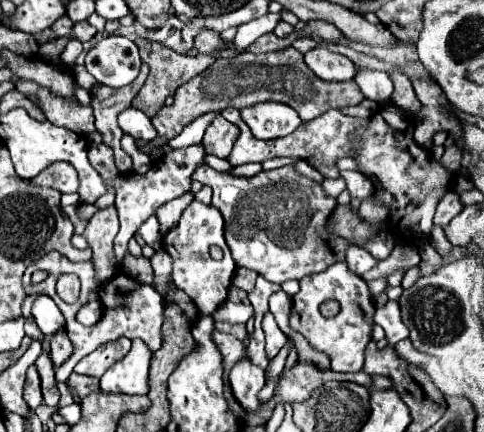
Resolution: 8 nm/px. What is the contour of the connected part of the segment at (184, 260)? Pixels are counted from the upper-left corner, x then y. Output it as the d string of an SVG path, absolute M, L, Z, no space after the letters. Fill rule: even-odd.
M192 201L190 207L184 211L180 223L168 231L164 235L164 249L170 253L172 261L174 261L174 285L184 291L194 305L198 305L198 313L200 315L212 315L224 301L232 283L232 275L234 275L234 259L230 255L230 249L224 241L224 219L220 215L220 211L212 205L204 205L200 201ZM212 245L218 245L224 251L224 259L222 261L214 261L208 253L208 249Z

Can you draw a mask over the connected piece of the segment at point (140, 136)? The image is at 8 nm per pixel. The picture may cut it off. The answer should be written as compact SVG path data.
M128 107L126 111L120 113L118 125L120 125L120 129L124 133L132 135L135 141L151 141L157 136L156 130L152 123L150 123L150 119L144 113L140 113L138 109L132 109L132 107Z

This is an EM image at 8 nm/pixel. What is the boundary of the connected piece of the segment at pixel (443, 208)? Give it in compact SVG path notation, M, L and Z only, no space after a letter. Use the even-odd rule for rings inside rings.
M450 191L438 203L438 209L436 209L436 215L434 215L434 223L440 225L440 227L446 227L462 209L464 209L464 205L460 201L460 195L454 193L454 191Z

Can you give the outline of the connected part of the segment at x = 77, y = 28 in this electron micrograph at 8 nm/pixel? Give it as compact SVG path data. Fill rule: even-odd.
M82 21L82 23L76 23L76 25L74 25L74 33L76 33L76 37L78 37L82 43L86 43L86 41L90 41L90 39L96 35L96 29L94 29L88 21Z

